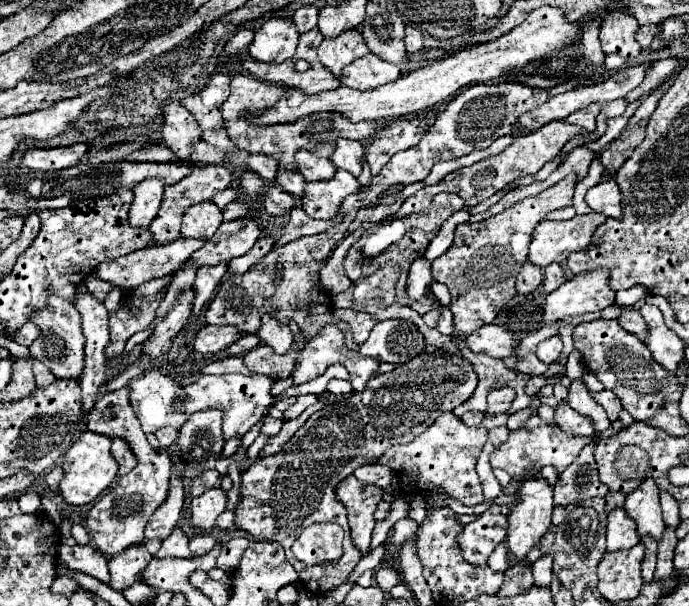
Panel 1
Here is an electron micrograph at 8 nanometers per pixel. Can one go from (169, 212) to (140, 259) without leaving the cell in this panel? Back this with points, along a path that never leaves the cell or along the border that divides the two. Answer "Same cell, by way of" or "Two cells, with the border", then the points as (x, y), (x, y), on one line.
Two cells, with the border (152, 245), (165, 245), (168, 243), (173, 243), (175, 240), (178, 240), (182, 237)

